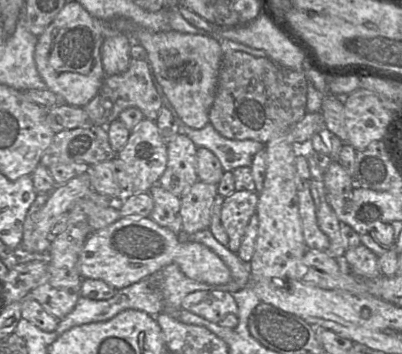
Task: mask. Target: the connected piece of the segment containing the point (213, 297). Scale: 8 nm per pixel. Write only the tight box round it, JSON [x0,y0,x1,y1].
[180,290,238,323]

